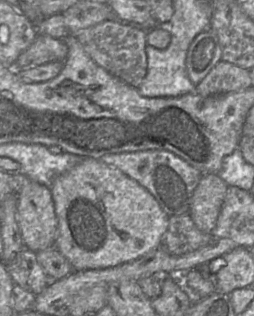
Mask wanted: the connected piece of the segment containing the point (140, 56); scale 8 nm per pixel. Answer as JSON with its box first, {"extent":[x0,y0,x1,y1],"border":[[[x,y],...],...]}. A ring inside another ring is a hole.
{"extent":[75,19,147,88],"border":[[[109,19],[75,35],[84,52],[99,66],[128,85],[138,88],[147,73],[146,31],[132,24]]]}

